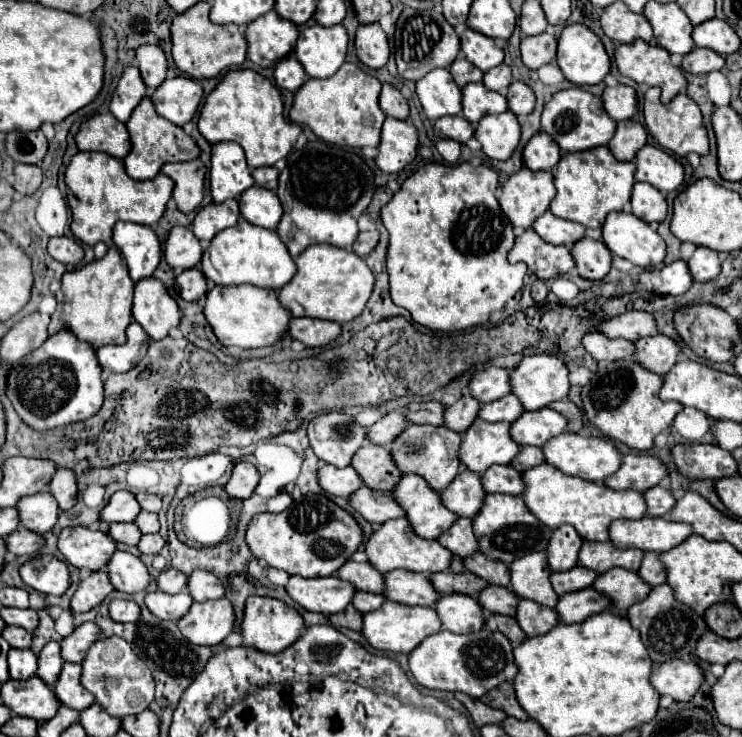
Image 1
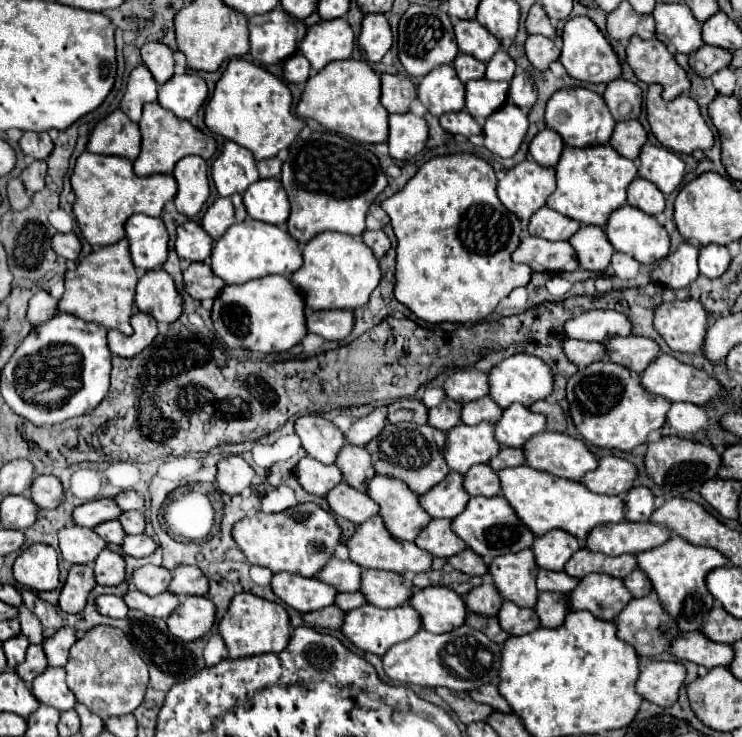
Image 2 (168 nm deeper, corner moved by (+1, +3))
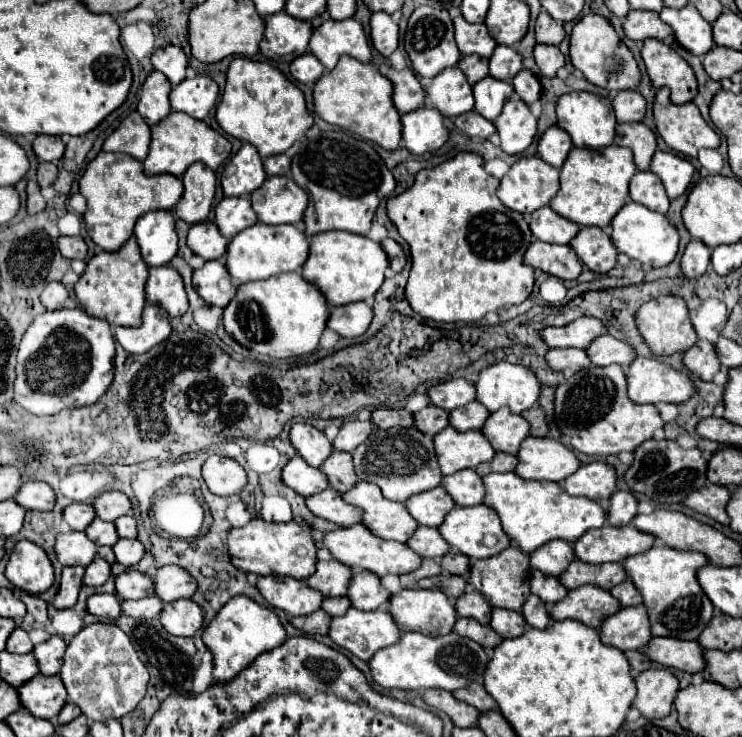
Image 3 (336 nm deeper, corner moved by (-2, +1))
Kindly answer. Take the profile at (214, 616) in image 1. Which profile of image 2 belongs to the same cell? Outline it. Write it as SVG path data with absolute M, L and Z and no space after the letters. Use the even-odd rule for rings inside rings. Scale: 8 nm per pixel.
M188 596L168 618L168 628L180 640L192 642L206 636L216 622L216 606L210 598Z

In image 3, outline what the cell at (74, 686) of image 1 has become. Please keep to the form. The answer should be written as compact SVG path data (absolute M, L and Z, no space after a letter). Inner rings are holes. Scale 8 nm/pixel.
M37 674L29 682L17 688L19 700L25 710L29 710L37 718L53 718L67 702L65 686L59 676L43 676Z

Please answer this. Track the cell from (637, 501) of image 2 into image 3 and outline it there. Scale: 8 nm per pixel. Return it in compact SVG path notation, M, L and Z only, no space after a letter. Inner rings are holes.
M615 492L609 498L607 522L611 526L627 526L637 516L637 500L631 492Z

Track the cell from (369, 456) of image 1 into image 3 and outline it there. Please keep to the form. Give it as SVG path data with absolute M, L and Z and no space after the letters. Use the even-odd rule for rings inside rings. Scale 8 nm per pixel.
M333 452L327 458L327 462L323 462L319 466L319 470L327 476L329 486L341 494L357 482L353 462L351 462L351 454L347 454L347 452Z

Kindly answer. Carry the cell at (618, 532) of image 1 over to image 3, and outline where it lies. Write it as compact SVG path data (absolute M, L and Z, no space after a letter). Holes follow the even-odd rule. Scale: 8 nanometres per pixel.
M603 526L587 530L575 542L575 556L585 564L603 564L603 562L621 562L627 556L647 552L655 544L651 534L643 534L633 526L615 530L615 526Z

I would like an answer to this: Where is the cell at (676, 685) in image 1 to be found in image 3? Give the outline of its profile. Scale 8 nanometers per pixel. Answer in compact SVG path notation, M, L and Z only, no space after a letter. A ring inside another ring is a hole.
M651 668L635 676L637 698L633 708L641 712L647 720L659 720L669 716L675 694L679 692L679 680L665 668Z

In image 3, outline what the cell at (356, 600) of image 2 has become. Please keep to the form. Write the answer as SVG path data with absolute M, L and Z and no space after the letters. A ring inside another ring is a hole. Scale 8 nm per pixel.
M339 596L339 598L325 598L321 604L321 610L325 610L329 616L339 616L339 614L345 614L349 606L351 606L349 598Z

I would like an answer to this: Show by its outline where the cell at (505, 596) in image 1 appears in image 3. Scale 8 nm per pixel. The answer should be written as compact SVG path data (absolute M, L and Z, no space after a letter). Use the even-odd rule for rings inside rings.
M467 590L455 600L455 612L463 618L475 618L481 624L489 624L491 618L491 606L487 606L487 600L475 590Z

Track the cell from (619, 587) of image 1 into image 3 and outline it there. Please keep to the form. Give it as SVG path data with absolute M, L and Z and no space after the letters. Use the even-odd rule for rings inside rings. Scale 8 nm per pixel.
M581 586L579 590L569 590L567 596L549 608L553 620L577 620L585 626L599 628L601 622L619 610L619 602L611 598L605 590L595 590L595 586Z

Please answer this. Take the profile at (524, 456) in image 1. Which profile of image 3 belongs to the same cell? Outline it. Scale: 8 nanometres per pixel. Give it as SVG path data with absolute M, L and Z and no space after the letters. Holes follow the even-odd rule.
M497 452L491 462L479 464L479 466L475 468L475 472L481 474L481 476L485 476L485 474L489 474L489 472L509 472L509 470L515 470L515 456L503 454L503 452Z

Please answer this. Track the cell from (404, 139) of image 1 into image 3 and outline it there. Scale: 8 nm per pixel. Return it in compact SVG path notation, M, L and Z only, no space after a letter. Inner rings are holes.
M423 106L409 114L403 114L403 146L411 154L435 152L449 140L449 128L443 114L431 106Z

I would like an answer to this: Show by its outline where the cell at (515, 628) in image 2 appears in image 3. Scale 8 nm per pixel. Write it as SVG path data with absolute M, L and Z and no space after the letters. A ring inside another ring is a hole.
M493 608L491 610L491 622L489 626L501 636L501 638L515 638L525 632L523 616L515 610L505 608Z

